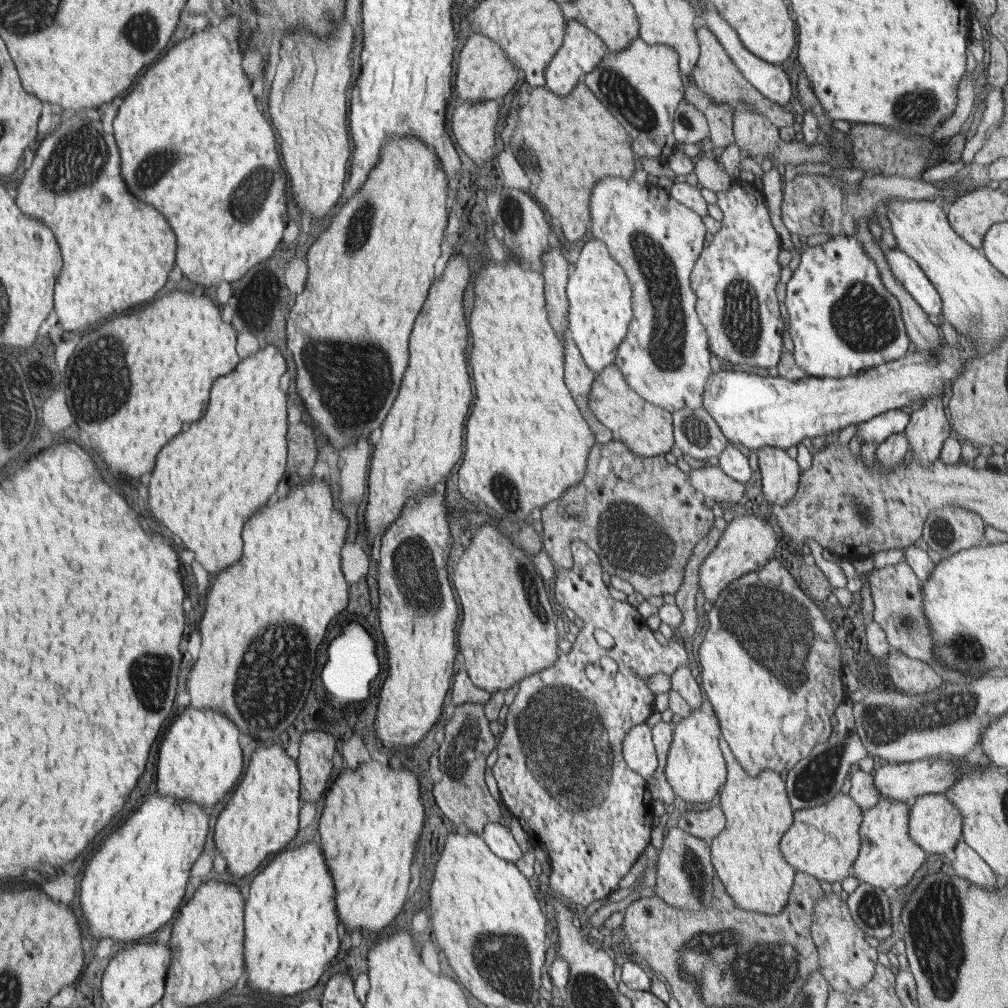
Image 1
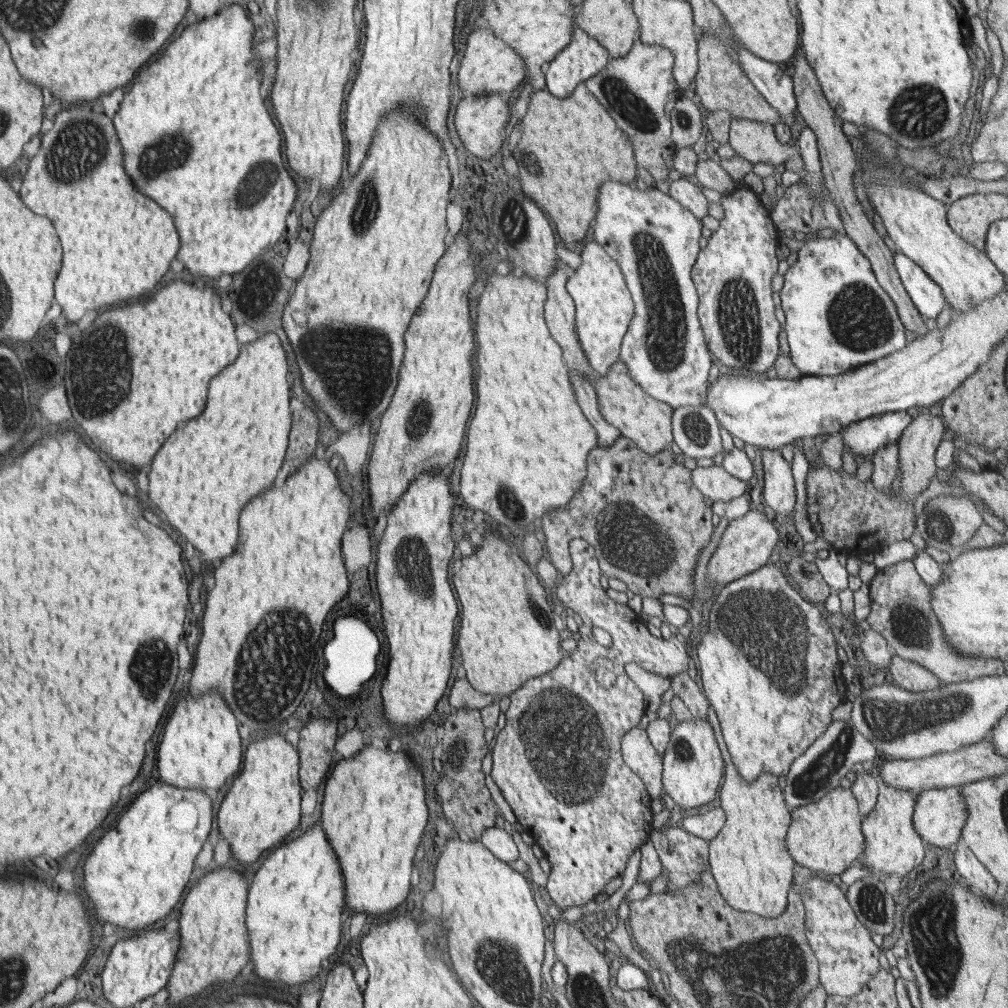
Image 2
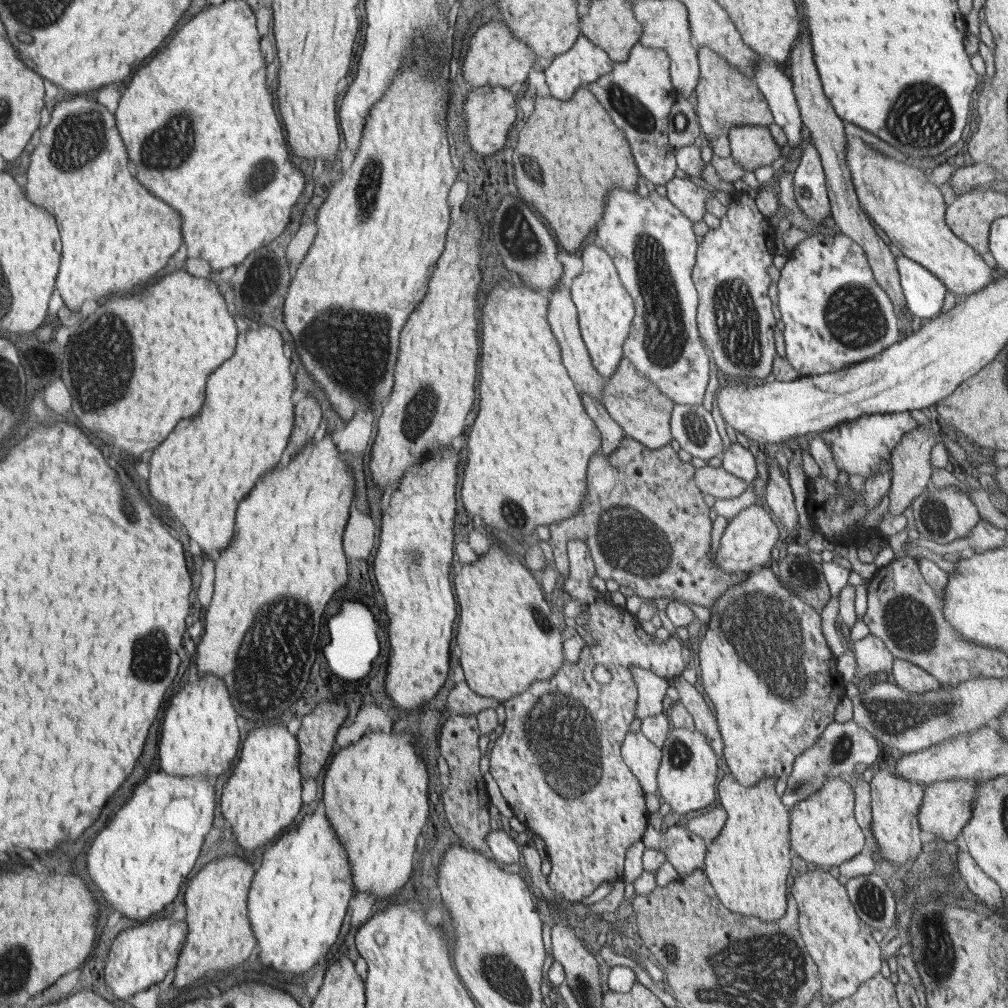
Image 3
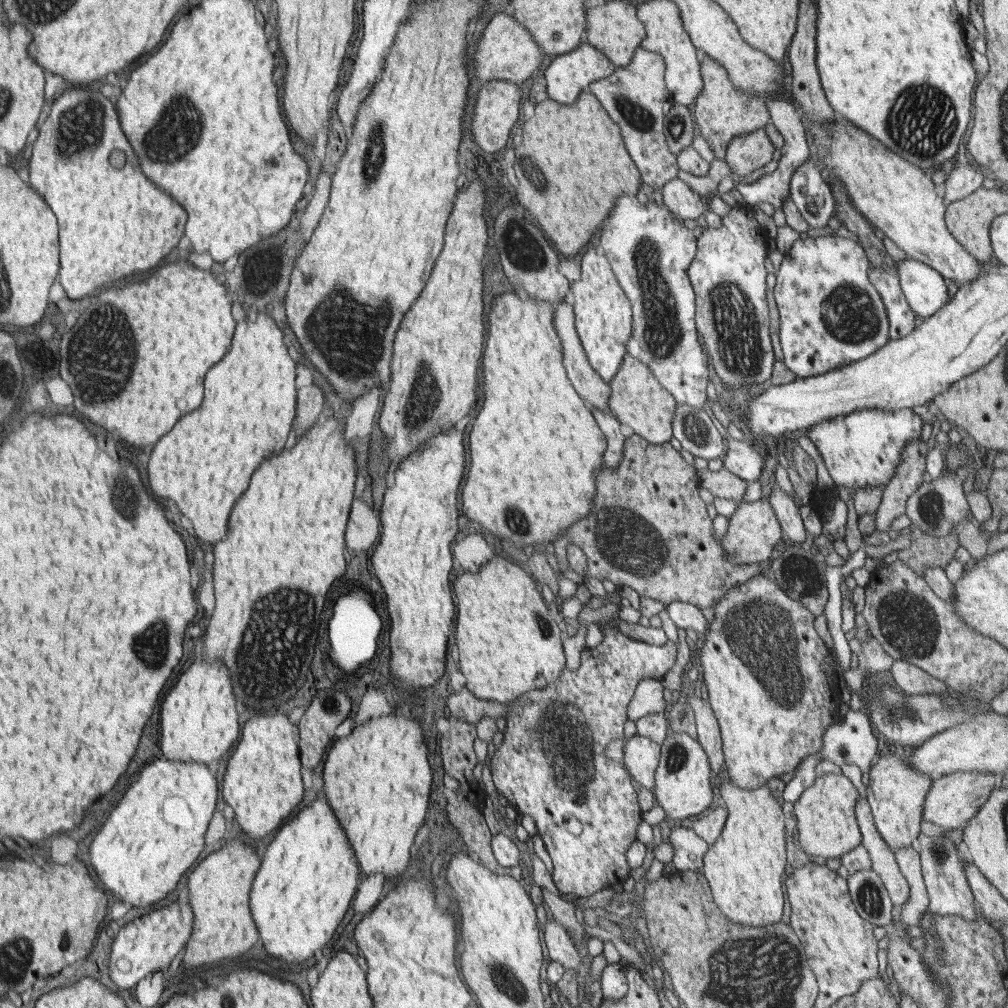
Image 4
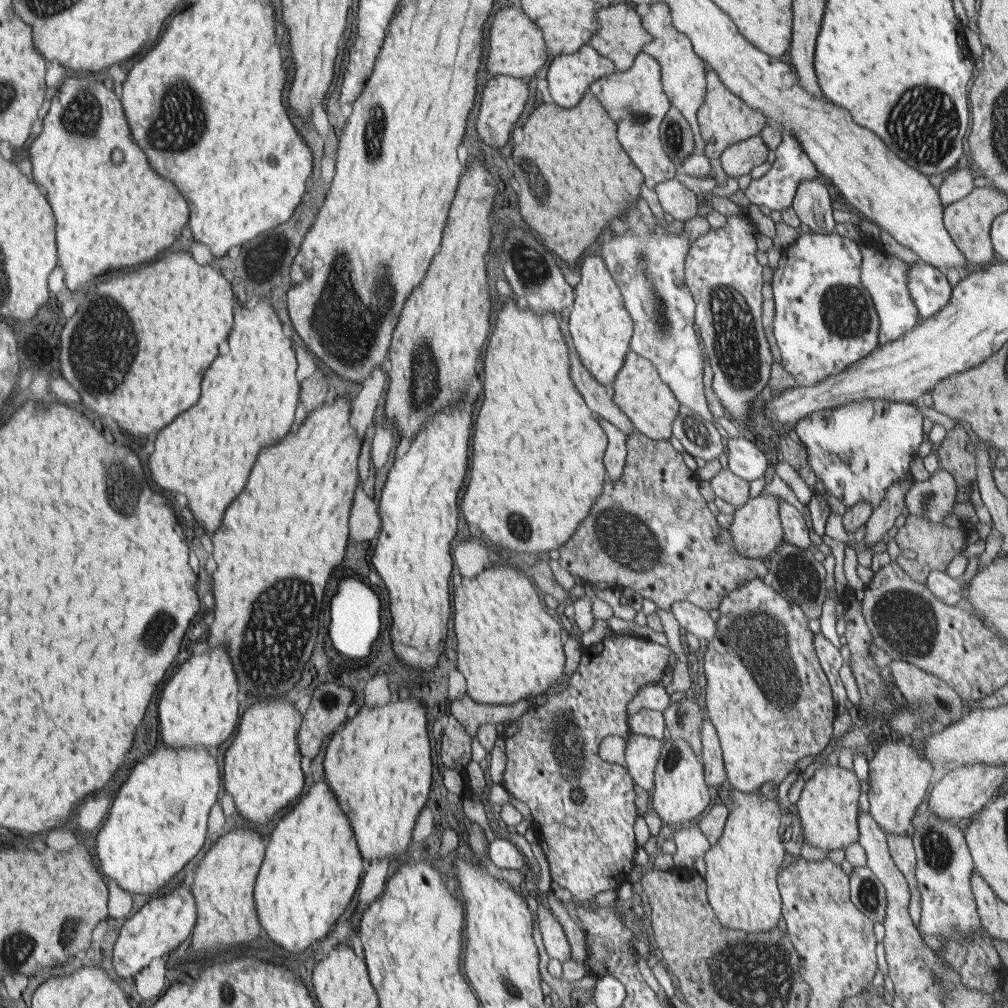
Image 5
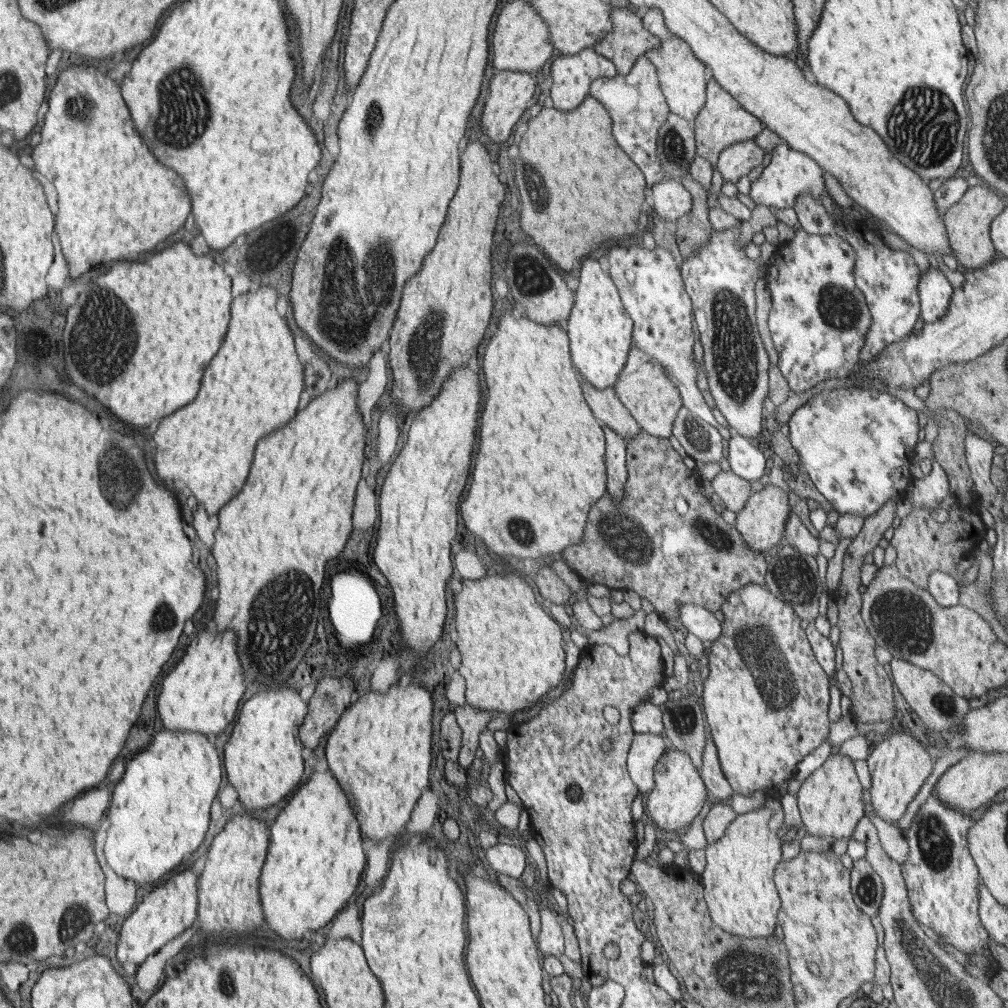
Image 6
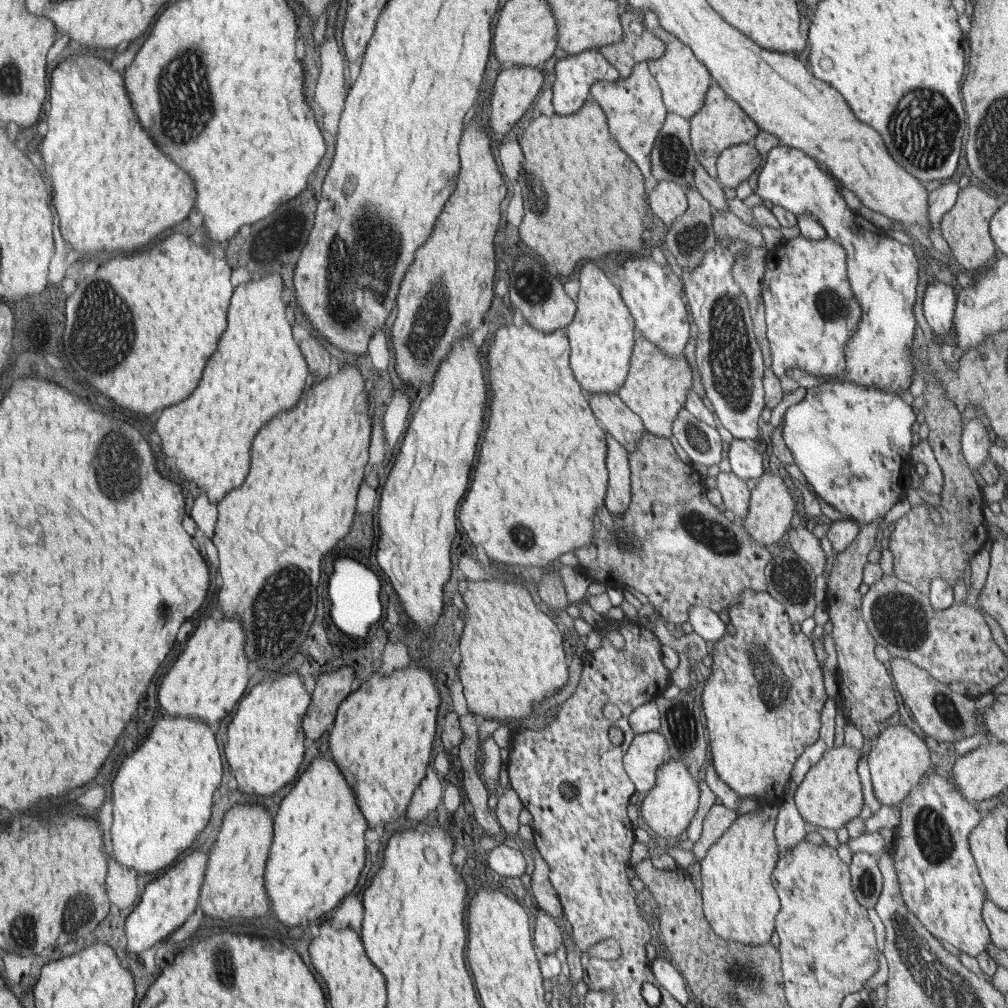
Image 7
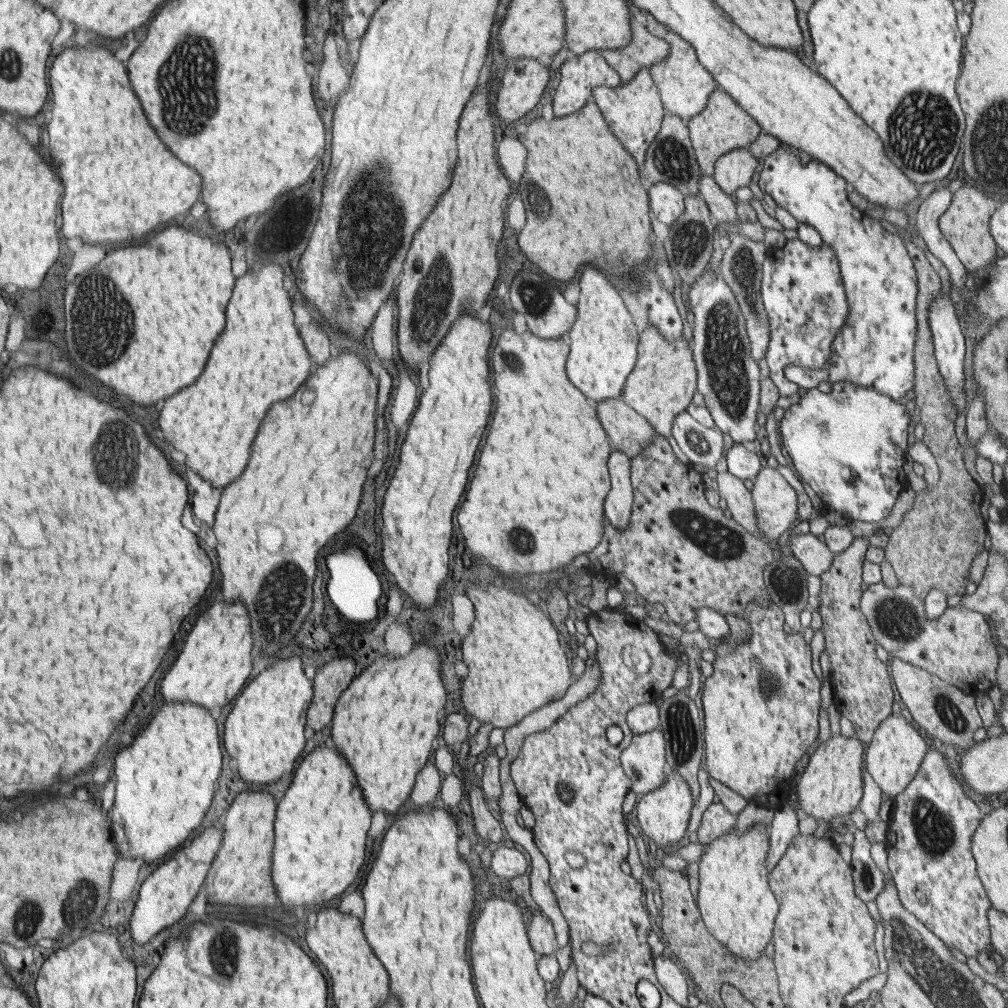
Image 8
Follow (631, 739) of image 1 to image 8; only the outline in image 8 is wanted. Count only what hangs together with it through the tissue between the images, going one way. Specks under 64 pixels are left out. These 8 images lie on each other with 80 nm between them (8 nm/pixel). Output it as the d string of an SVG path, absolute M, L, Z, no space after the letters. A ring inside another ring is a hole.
M656 728L633 739L620 755L626 776L631 780L631 790L638 796L652 792L663 784L666 772L666 741L664 733Z

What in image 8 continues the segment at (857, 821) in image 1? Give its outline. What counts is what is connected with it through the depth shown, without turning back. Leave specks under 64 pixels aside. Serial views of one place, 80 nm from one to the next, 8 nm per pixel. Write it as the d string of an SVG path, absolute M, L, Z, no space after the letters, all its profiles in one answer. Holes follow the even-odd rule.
M839 735L821 743L811 756L805 771L795 782L799 807L815 820L848 817L860 804L863 795L862 765L865 744L857 737Z

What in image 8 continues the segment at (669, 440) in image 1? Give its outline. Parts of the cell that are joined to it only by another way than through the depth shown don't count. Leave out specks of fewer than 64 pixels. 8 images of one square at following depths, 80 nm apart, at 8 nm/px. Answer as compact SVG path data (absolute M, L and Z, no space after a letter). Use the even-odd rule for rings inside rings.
M648 326L639 334L637 346L637 359L635 368L627 377L622 392L622 400L641 414L651 425L658 435L668 439L671 436L671 426L678 414L687 411L697 391L697 369L693 359L692 343L688 343L683 336L678 340L667 340L655 326Z

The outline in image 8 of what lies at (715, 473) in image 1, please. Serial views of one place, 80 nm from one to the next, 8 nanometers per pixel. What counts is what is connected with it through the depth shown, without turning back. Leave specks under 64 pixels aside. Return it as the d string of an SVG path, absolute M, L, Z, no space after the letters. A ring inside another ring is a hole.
M726 471L718 474L717 482L720 497L726 500L727 509L732 513L732 519L740 523L750 534L774 547L774 543L759 532L753 498L744 481L734 476L730 471Z

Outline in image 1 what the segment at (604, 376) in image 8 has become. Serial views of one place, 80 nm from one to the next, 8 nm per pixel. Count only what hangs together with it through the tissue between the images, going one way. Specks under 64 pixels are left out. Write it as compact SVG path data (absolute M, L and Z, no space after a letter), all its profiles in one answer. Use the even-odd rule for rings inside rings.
M592 239L581 248L566 285L568 332L590 371L595 374L615 362L618 347L633 317L632 289L626 271L611 257L601 240Z

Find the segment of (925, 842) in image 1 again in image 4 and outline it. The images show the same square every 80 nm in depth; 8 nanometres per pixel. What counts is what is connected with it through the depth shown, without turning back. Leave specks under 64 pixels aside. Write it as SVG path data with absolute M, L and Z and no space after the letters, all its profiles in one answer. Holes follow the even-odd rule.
M953 772L937 779L934 778L923 804L923 819L940 826L946 832L964 828L986 802L993 788L1000 784L1000 776L1001 774L996 773Z

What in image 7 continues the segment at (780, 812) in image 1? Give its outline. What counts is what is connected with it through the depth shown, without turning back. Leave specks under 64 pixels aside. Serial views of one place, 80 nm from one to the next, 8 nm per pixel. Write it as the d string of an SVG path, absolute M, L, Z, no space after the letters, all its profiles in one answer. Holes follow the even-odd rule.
M766 805L762 811L740 814L730 828L708 849L700 861L702 867L703 912L714 934L728 942L755 947L768 943L775 931L780 903L772 886L772 872L776 867L778 846L775 820L779 807Z

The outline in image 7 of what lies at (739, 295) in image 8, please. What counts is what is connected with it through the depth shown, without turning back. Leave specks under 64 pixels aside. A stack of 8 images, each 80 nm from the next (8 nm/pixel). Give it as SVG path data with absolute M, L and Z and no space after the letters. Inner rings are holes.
M761 246L758 248L753 247L749 254L739 254L737 262L733 266L735 281L747 296L752 318L755 315L757 302L761 294L766 253L764 249L761 249Z

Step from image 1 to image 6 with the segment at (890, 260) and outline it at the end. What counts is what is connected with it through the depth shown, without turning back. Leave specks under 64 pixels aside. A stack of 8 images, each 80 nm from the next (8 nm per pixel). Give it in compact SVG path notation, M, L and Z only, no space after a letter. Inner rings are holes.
M922 269L917 284L920 316L926 323L938 321L947 313L953 293L952 285L940 269Z

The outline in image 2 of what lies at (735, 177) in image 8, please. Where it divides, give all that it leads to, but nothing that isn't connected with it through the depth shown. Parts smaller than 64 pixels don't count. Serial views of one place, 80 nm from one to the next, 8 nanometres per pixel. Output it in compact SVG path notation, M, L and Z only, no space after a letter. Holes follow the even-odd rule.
M731 119L728 145L732 153L742 156L753 165L768 163L780 170L780 143L771 124L750 119Z

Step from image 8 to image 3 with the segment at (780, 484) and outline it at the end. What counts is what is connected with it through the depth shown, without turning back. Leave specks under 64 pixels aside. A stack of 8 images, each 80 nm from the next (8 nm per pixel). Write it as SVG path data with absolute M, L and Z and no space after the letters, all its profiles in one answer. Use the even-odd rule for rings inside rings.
M754 504L729 520L713 563L722 572L731 574L752 572L756 568L759 569L774 562L776 554L774 546L778 538L780 538L780 532L776 523L770 518L770 514L763 506Z

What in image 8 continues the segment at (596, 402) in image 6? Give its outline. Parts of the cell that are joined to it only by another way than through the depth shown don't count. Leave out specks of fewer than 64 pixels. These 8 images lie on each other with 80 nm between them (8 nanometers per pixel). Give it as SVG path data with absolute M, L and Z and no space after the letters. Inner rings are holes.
M610 398L609 401L598 402L595 405L597 407L598 418L602 423L611 446L614 449L621 450L630 459L658 436L658 433L654 431L654 427L641 414L630 408L622 398Z

